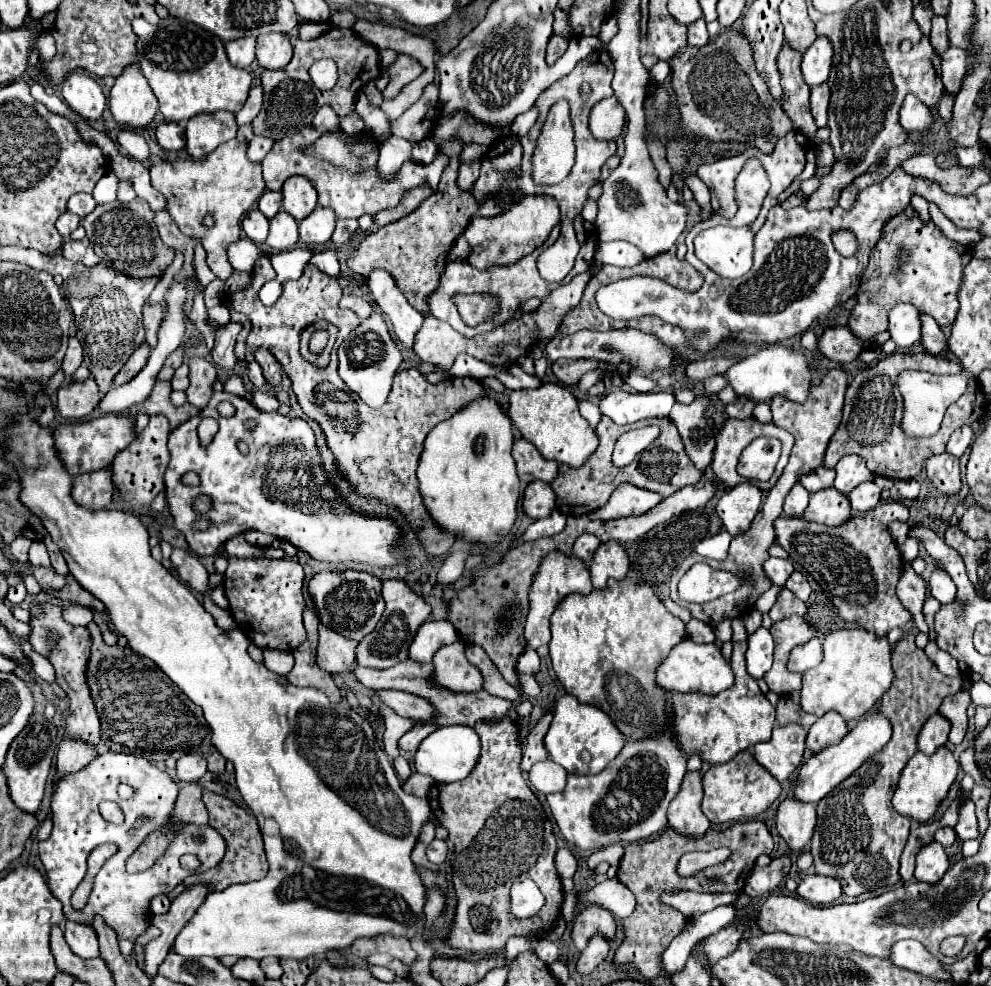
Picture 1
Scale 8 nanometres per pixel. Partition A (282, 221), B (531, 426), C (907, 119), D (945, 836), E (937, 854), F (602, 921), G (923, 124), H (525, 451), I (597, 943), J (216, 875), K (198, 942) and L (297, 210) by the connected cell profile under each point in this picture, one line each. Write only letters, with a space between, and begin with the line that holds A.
A
B
C G
D
E
F
H
I
J
K
L

